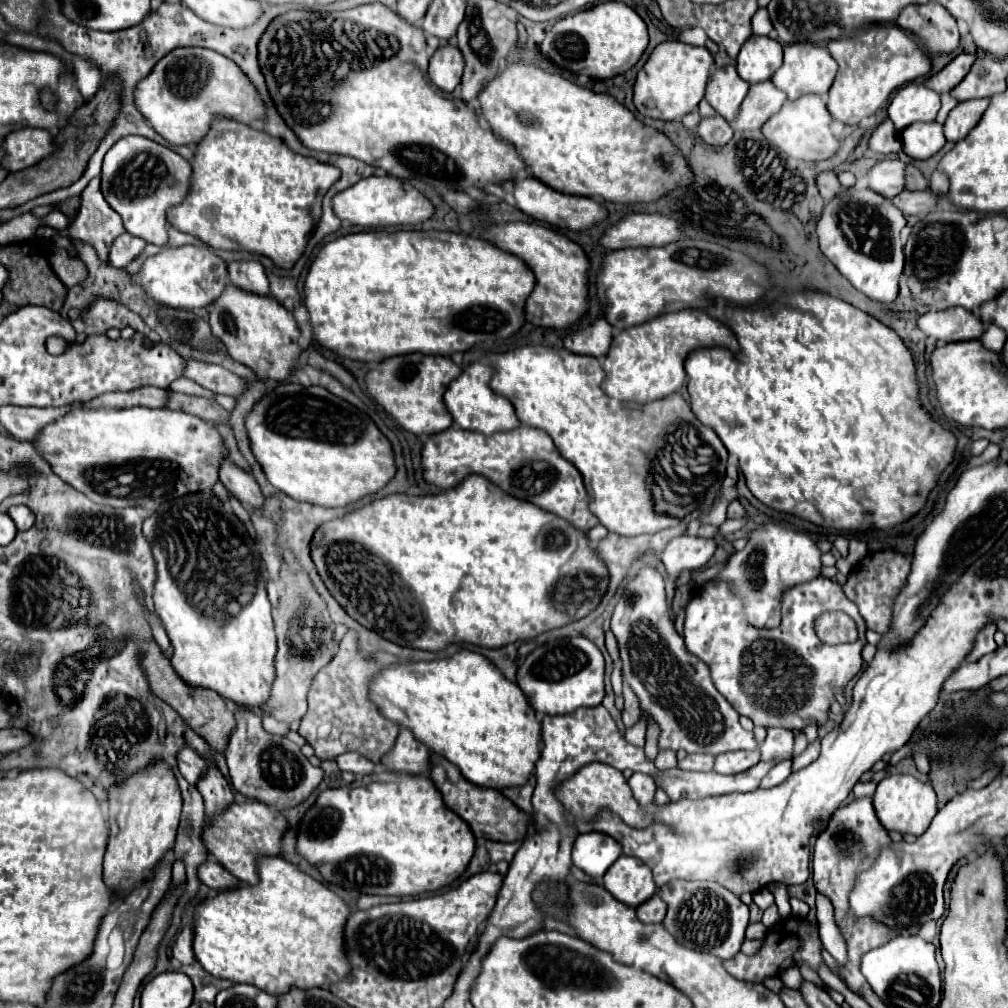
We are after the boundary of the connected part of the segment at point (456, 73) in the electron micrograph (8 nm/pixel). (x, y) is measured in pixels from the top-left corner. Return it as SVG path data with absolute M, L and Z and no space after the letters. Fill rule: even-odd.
M442 44L430 58L428 76L440 90L454 92L454 88L460 84L462 68L464 68L464 60L458 48L450 44Z

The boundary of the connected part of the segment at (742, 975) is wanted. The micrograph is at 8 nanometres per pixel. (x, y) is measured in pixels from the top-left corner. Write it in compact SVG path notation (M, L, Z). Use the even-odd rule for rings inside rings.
M790 916L790 918L780 920L772 930L768 930L768 934L764 938L764 946L756 956L744 956L742 952L738 952L734 958L724 962L724 966L738 980L762 982L768 976L780 976L780 972L784 972L788 966L794 966L798 962L806 962L816 970L818 964L822 962L820 948L822 948L822 944L820 944L816 930L810 930L804 920Z

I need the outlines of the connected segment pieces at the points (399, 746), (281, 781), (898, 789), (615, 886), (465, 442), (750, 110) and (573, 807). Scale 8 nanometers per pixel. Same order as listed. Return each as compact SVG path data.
M400 730L394 748L380 760L386 770L406 774L428 774L430 772L430 750L420 744L410 730Z
M246 708L234 710L236 726L226 746L226 762L230 770L232 786L248 798L260 800L278 810L300 804L322 782L322 770L312 766L300 752L300 746L284 736L274 736L262 730L260 716Z
M892 774L880 780L874 794L874 810L886 830L896 830L900 834L920 836L938 812L938 798L932 784L914 778L912 774Z
M620 856L604 874L604 888L624 904L636 908L656 894L652 870L632 856Z
M450 426L432 436L450 436L450 440L454 440L454 450L422 450L422 476L426 482L438 488L454 488L466 474L482 474L502 492L568 520L584 534L598 524L598 518L588 510L588 492L580 472L560 456L552 438L544 430L518 426L508 432L486 436Z
M770 80L752 84L736 120L730 122L730 126L734 130L760 130L766 124L766 120L782 108L784 100L784 92L780 92Z
M602 762L584 764L576 774L566 778L554 790L554 794L570 816L574 816L578 820L584 820L584 822L590 822L598 810L610 806L610 810L616 812L626 824L632 824L636 828L642 828L642 826L650 824L648 812L644 808L640 808L640 804L634 800L634 796L630 792L630 786L628 786L626 778L622 776L622 772L612 768L610 764L602 764Z

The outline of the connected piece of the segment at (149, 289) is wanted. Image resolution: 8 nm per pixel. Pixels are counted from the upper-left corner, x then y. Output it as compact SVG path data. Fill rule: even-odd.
M178 246L162 248L162 252L148 256L136 274L136 284L156 304L164 308L194 310L208 306L226 286L226 264L206 246Z

